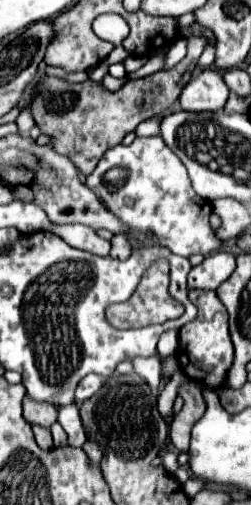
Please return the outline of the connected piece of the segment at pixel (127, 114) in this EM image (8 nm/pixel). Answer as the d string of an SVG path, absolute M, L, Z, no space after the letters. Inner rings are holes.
M191 37L187 41L189 41L187 55L175 67L141 79L131 79L119 91L113 91L113 93L105 91L99 83L93 83L91 79L87 79L85 83L71 85L61 79L45 77L31 103L31 115L35 117L37 127L41 129L41 133L51 137L49 145L53 145L57 153L63 153L65 157L69 157L83 175L89 175L97 165L97 161L103 157L103 153L109 147L119 145L121 139L127 133L135 131L135 127L141 121L159 117L159 115L169 115L173 111L173 105L181 89L187 85L195 69L195 63L199 61L203 47L207 43L201 37ZM69 133L73 133L75 139L79 139L77 145L69 145Z

